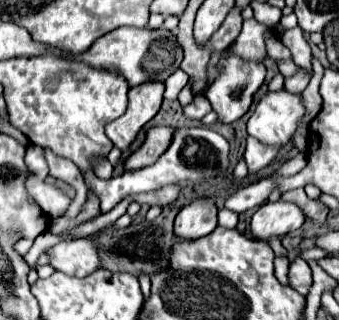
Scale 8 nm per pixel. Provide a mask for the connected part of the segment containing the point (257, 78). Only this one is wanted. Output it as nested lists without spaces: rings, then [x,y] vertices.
[[[227,57],[223,73],[209,85],[205,97],[217,111],[221,123],[235,123],[243,117],[253,101],[253,93],[263,85],[265,65],[243,61],[241,57]]]

